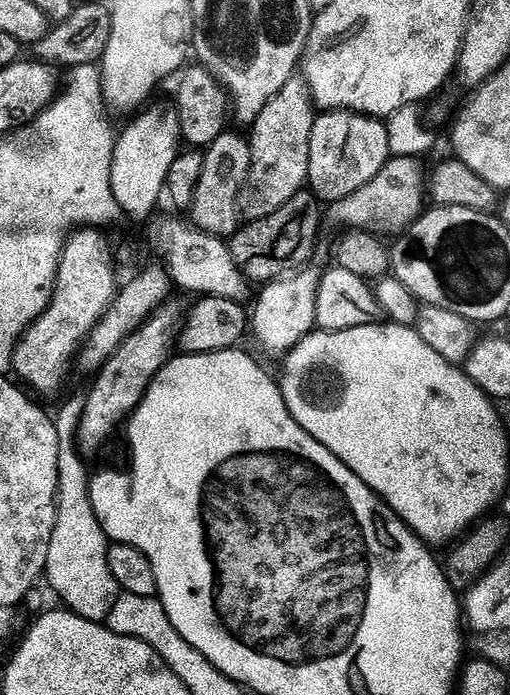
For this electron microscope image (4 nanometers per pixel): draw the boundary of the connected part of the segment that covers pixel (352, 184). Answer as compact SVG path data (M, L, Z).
M333 108L313 115L310 126L310 158L308 159L307 187L321 201L335 202L346 198L358 186L370 182L378 170L387 162L390 155L388 146L388 126L383 119L367 116L361 112L349 112L347 108Z

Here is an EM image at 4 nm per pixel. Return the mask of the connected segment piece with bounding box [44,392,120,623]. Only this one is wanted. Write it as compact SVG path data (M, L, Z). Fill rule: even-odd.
M84 393L68 397L54 412L55 434L58 435L58 482L54 529L47 546L44 576L69 611L90 621L105 621L110 606L119 596L119 588L106 563L106 550L110 543L90 506L88 481L84 458L76 446L78 420L86 404Z

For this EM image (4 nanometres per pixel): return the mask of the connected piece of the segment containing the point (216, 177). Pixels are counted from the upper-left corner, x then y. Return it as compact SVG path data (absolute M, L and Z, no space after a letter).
M223 130L203 151L202 173L189 204L191 223L206 233L226 238L240 226L239 194L248 176L249 145L247 139L230 130Z

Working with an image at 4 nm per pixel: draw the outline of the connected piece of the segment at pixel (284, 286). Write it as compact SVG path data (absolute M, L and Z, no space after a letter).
M301 266L291 274L268 281L259 289L261 292L257 294L252 308L250 304L250 336L260 343L262 351L276 358L283 357L307 332L313 331L316 322L314 298L321 269L308 267L312 266Z

